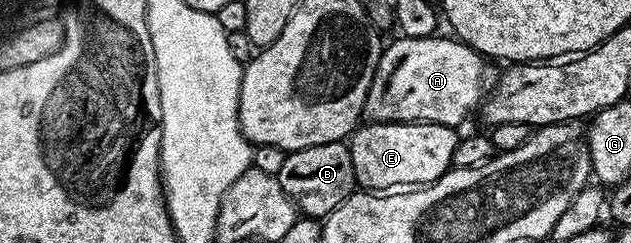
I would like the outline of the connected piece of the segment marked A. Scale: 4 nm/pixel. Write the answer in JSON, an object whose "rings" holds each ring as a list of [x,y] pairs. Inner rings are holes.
{"rings":[[[433,35],[430,37],[405,37],[397,36],[397,41],[392,41],[383,46],[380,58],[378,59],[378,67],[374,71],[374,79],[370,83],[370,91],[364,100],[363,120],[368,123],[410,123],[411,121],[429,121],[430,123],[438,123],[439,125],[450,125],[460,127],[460,124],[467,119],[468,116],[477,112],[478,106],[483,102],[486,96],[486,88],[484,89],[484,64],[485,58],[469,45],[457,39],[455,36],[440,37],[441,35]]]}

